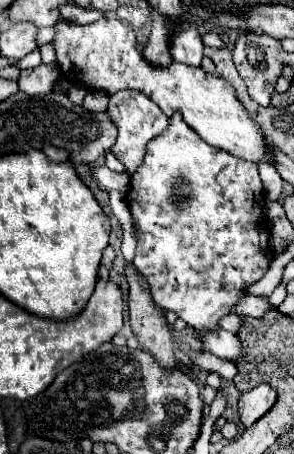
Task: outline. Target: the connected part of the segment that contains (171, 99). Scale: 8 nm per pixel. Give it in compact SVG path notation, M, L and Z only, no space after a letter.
M103 17L91 25L59 21L53 45L61 75L71 83L107 91L109 95L117 93L119 89L141 91L153 99L167 117L171 117L175 111L181 111L185 123L193 127L209 145L249 163L273 165L271 153L275 151L275 145L269 141L269 137L265 137L261 125L253 121L249 113L245 113L245 107L241 105L233 85L229 85L223 77L205 73L201 67L189 67L177 61L165 69L151 67L143 59L129 23L113 17Z

